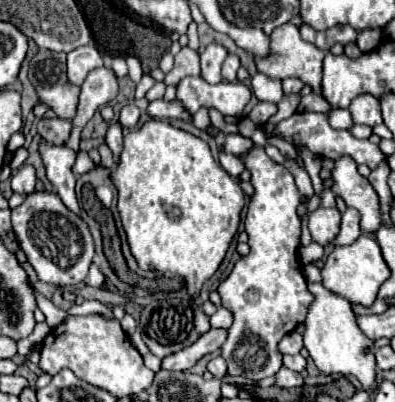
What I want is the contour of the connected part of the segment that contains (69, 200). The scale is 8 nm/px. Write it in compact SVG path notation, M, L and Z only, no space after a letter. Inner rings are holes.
M41 142L39 152L43 156L47 178L51 180L53 190L59 194L59 198L71 212L79 214L79 204L75 198L75 176L71 172L71 166L75 162L75 152L65 146L51 146L47 142Z

